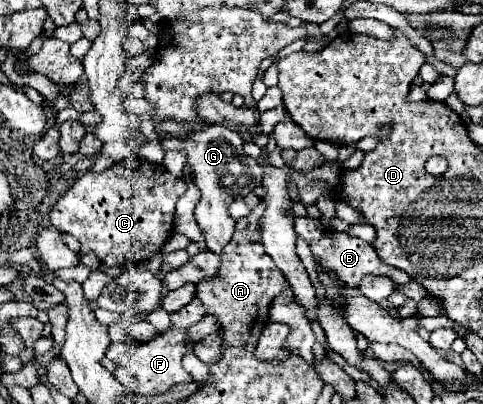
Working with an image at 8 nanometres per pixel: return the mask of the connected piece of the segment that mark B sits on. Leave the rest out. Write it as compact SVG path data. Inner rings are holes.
M325 230L321 240L317 242L311 242L311 252L313 256L317 258L319 264L323 264L329 272L333 272L341 282L345 282L349 288L359 288L359 282L365 274L373 274L373 276L387 276L391 278L393 282L397 284L407 284L411 282L411 276L405 274L403 270L397 270L393 266L387 266L385 262L379 260L375 248L367 242L363 242L361 238L351 238L347 236L345 232L331 232L331 230Z

